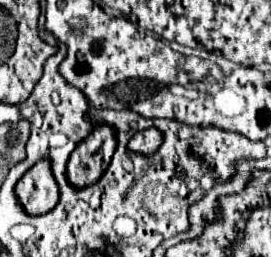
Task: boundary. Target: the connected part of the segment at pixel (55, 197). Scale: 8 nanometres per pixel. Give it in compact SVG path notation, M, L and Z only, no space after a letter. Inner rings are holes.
M40 160L18 180L16 196L28 214L46 214L58 204L60 190L50 172L50 160Z

